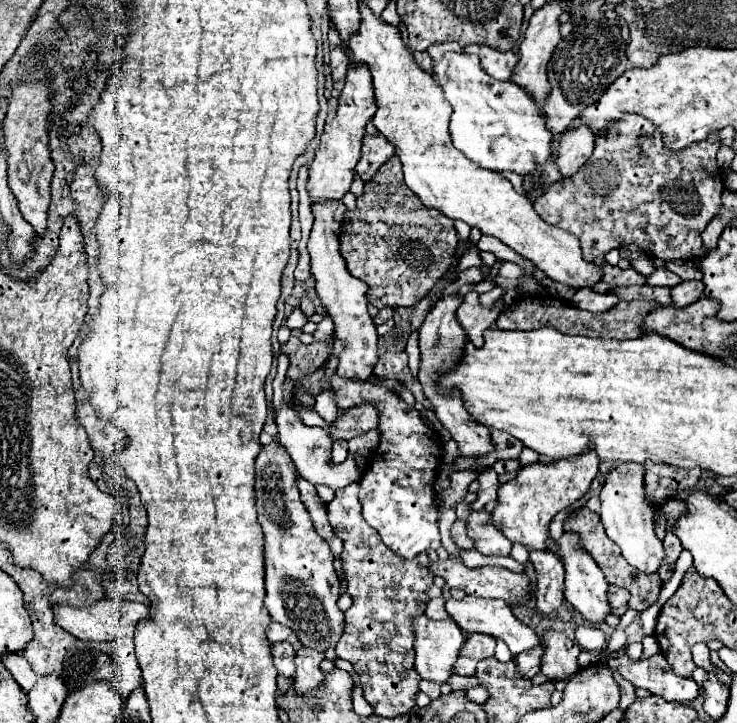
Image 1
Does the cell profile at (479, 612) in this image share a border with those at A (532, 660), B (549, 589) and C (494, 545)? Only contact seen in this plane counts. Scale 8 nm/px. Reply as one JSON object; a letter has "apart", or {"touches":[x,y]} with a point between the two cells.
{"A":{"touches":[527,650]},"B":"apart","C":"apart"}

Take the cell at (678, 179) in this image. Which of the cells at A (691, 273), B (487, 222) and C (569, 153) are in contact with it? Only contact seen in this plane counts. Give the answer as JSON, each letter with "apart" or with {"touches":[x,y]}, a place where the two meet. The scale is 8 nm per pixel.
{"A":{"touches":[682,259]},"B":{"touches":[563,230]},"C":{"touches":[586,160]}}

